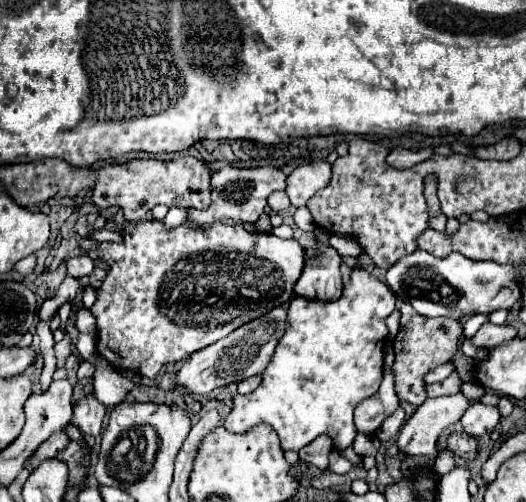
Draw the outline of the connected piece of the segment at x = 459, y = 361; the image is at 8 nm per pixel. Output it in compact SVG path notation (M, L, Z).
M462 334L458 341L457 351L455 353L455 356L453 357L455 370L458 372L460 378L464 382L476 383L476 381L474 379L474 372L473 372L472 366L470 364L471 359L464 356L464 353L461 350L461 345L464 340L465 340L465 337L463 337L463 334Z

